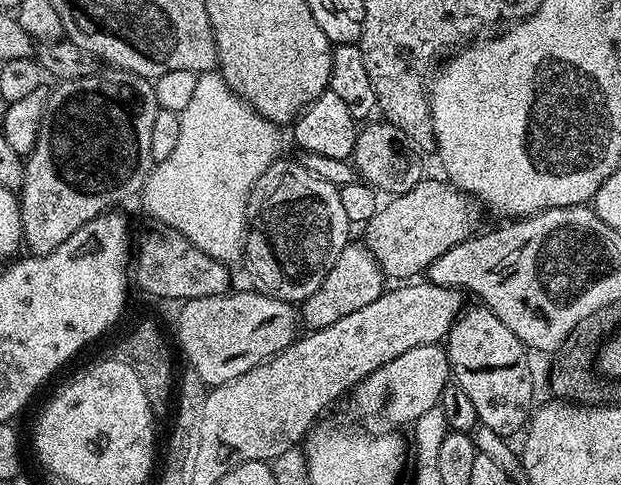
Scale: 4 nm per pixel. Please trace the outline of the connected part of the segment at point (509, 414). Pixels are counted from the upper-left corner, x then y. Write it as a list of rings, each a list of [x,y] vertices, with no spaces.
[[[485,306],[478,308],[467,307],[462,315],[458,317],[452,327],[450,334],[444,341],[444,347],[450,359],[450,370],[453,383],[464,388],[469,399],[476,408],[478,423],[488,426],[488,430],[496,430],[496,434],[510,438],[513,432],[521,433],[525,429],[535,407],[534,400],[534,376],[530,373],[530,360],[526,345],[492,314],[492,310]]]

